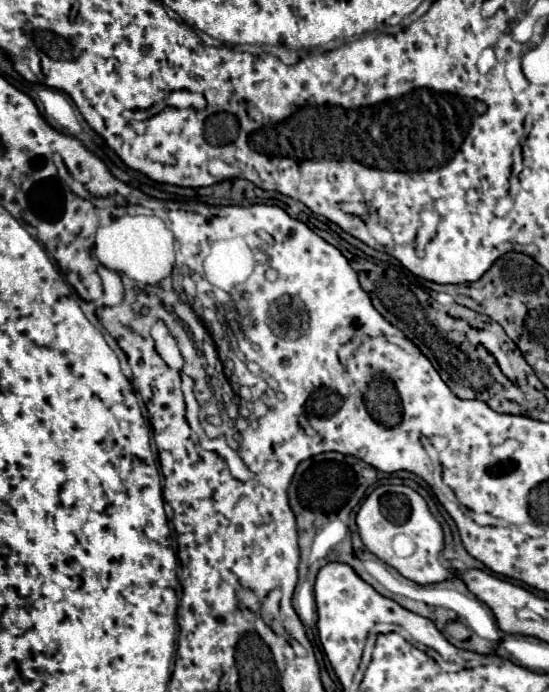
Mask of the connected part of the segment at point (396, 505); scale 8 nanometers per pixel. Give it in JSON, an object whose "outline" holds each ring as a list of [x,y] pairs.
{"outline":[[[380,485],[362,503],[358,515],[358,533],[370,553],[394,567],[406,579],[418,585],[432,585],[448,579],[452,573],[440,563],[444,535],[440,523],[430,513],[426,501],[406,485]]]}

